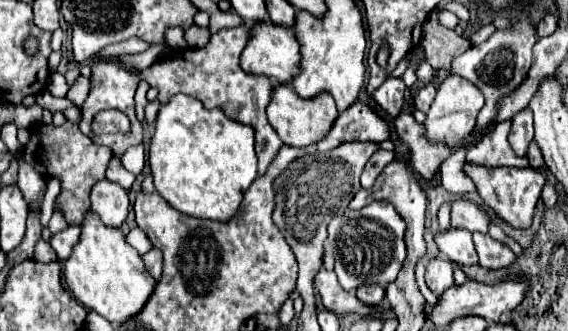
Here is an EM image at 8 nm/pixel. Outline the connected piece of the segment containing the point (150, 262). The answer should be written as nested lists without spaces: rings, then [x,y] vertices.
[[[157,248],[149,250],[147,254],[141,256],[143,262],[145,262],[145,268],[147,272],[151,272],[151,276],[155,278],[155,282],[161,280],[161,268],[163,268],[163,258],[161,258],[161,252]]]

